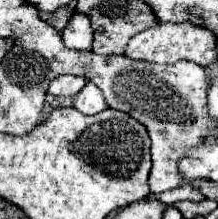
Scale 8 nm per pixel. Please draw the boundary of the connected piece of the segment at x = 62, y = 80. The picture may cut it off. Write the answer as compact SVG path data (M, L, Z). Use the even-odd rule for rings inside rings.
M60 75L56 77L50 87L48 93L56 95L56 97L68 97L68 95L76 95L80 93L82 85L86 85L88 81L84 77L76 77L76 75Z

